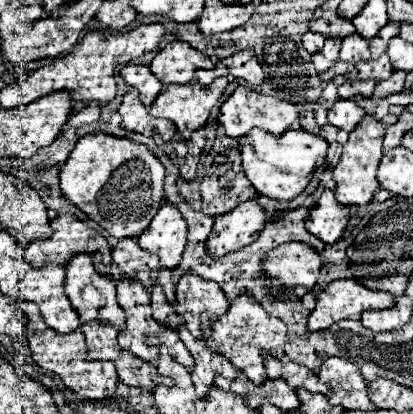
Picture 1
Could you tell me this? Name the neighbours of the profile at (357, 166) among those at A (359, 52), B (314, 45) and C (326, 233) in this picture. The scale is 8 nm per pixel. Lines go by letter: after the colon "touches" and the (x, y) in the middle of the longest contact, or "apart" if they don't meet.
A: apart
B: apart
C: touches (339, 202)

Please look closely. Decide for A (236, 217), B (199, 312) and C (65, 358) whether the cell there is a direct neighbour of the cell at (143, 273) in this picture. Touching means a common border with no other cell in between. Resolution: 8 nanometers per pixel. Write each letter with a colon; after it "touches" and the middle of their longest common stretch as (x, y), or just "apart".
A: apart
B: touches (164, 293)
C: apart

